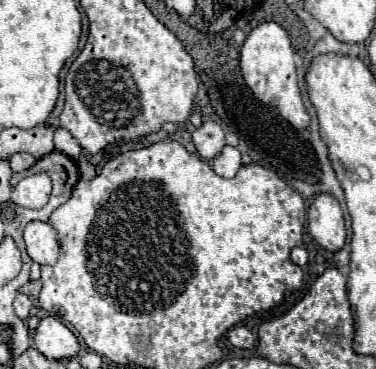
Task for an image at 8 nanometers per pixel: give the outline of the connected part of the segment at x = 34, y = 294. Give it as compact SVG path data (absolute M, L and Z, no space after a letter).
M28 281L20 291L32 299L32 303L35 307L39 307L38 295L40 289L42 289L42 281Z

